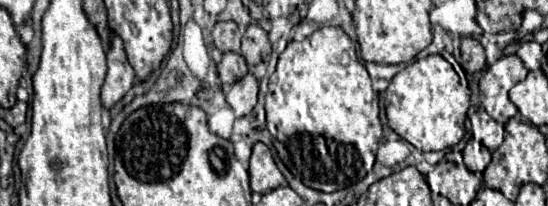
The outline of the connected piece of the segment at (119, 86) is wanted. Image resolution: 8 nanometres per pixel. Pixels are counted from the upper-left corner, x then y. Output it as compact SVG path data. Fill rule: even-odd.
M116 35L112 37L106 57L108 57L108 75L102 85L102 107L112 109L132 89L134 69L130 67L124 53L124 45Z

